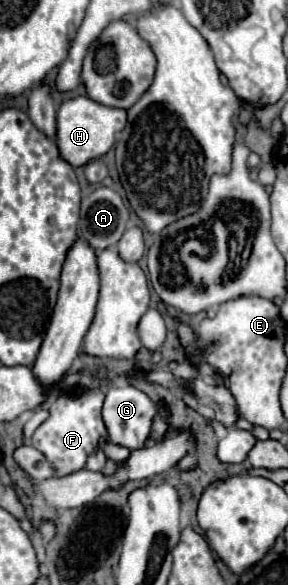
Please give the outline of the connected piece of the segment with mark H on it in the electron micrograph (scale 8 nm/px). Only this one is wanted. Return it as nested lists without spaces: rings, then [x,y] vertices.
[[[74,97],[60,105],[58,109],[58,149],[62,159],[66,159],[72,167],[86,165],[88,161],[104,155],[114,145],[114,137],[126,125],[126,111],[116,107],[106,107],[88,97]]]

